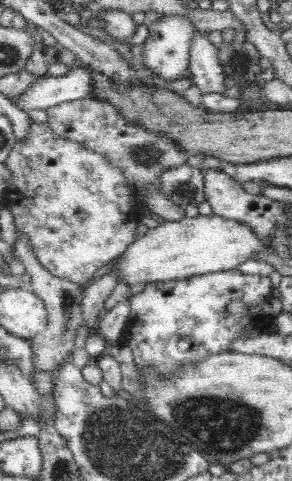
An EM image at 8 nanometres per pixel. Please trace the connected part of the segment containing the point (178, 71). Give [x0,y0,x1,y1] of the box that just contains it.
[142,16,197,83]

